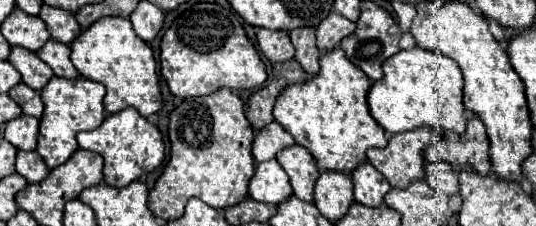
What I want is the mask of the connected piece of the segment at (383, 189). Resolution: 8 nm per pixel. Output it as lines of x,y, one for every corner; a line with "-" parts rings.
363,163
353,173
351,179
355,183
355,201
367,207
381,207
383,197
389,193
391,185
385,181
385,177
371,165

